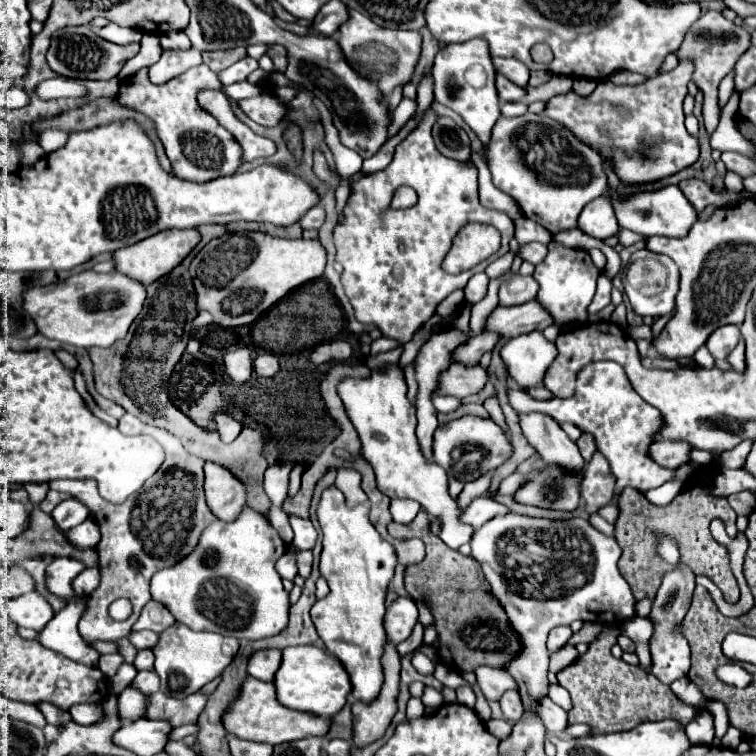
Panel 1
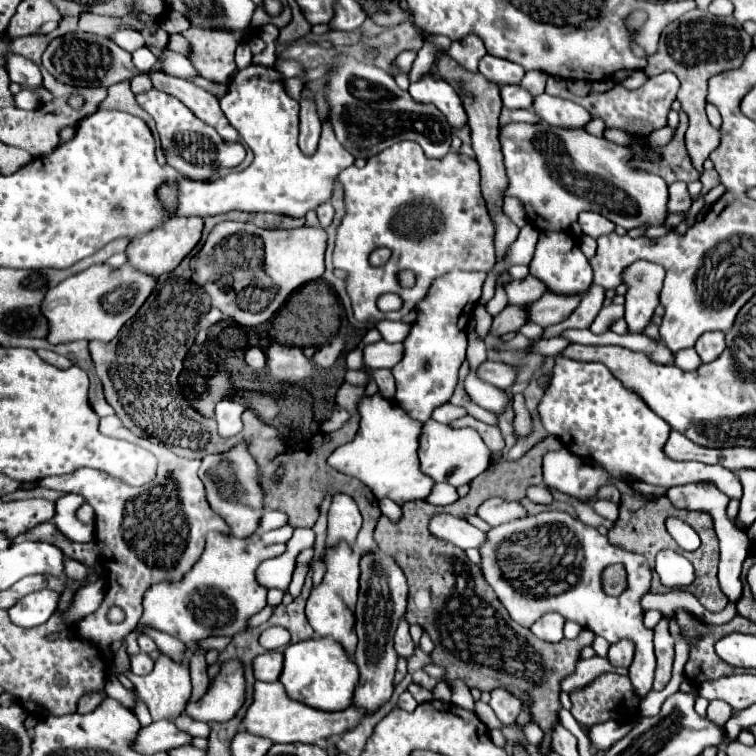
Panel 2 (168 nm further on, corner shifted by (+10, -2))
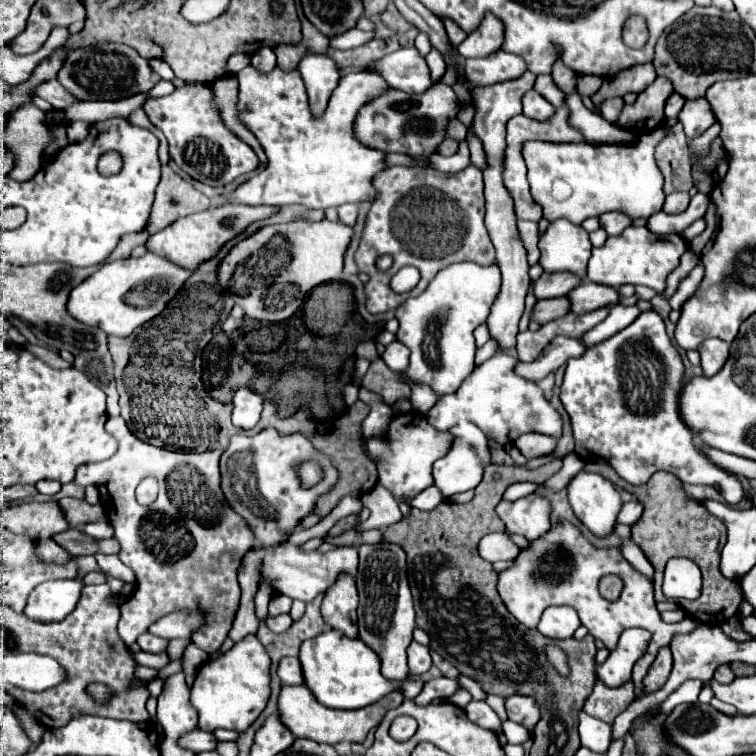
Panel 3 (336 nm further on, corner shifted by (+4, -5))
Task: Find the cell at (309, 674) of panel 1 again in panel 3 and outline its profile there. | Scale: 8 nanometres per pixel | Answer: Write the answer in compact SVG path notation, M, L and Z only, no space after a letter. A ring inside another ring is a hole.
M329 629L313 639L307 639L301 645L299 659L303 665L307 687L313 689L317 701L333 709L361 709L397 689L403 693L405 699L415 699L423 689L421 679L411 679L411 677L405 677L401 681L385 679L381 675L379 655L371 647L367 647L359 637L349 639L337 629Z

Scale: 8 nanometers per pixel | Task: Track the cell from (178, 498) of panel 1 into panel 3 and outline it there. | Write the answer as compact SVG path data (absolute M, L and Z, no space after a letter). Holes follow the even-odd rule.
M109 417L105 423L107 433L111 433L119 441L119 449L111 459L87 463L77 469L75 483L87 487L95 485L101 493L101 503L105 505L105 513L109 517L109 523L115 527L115 539L121 543L119 559L131 567L137 575L137 587L131 599L127 599L121 605L121 619L119 619L119 637L133 645L141 633L149 629L151 623L155 623L159 617L173 613L173 611L185 611L185 609L203 609L205 621L203 627L195 631L193 643L203 649L205 653L213 655L221 647L221 643L227 639L227 633L233 625L237 607L239 607L239 583L237 583L237 569L241 565L243 555L255 545L255 535L247 527L247 521L235 513L223 491L221 491L221 473L219 473L219 457L223 449L217 451L205 451L205 453L181 453L181 451L167 451L161 447L147 445L139 441L133 433L129 433L123 417ZM153 475L161 489L159 499L151 507L141 507L135 501L135 487L145 479ZM175 489L185 491L185 509L173 499Z

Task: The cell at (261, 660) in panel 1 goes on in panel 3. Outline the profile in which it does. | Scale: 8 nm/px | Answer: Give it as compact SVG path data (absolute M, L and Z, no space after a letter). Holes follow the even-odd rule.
M283 657L281 663L279 663L277 673L279 673L281 681L287 683L287 685L303 685L305 683L299 657Z

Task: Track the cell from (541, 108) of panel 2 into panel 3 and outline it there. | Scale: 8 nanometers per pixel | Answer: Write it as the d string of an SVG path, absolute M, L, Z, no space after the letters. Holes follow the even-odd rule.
M569 93L565 105L571 109L571 125L579 127L579 131L585 133L585 141L593 145L601 143L617 143L617 145L629 145L631 133L615 123L607 123L601 115L591 113L583 103L581 95Z

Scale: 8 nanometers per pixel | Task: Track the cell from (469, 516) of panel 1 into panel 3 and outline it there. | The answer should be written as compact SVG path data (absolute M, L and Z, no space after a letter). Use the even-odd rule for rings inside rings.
M531 493L513 503L501 501L497 513L507 525L507 531L527 537L529 541L539 539L551 529L551 503L547 497Z

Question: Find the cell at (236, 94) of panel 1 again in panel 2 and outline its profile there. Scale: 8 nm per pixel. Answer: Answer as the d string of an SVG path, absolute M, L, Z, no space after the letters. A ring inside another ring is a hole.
M197 76L197 78L193 80L193 82L195 82L195 84L199 84L199 87L205 89L206 91L208 91L209 93L211 93L219 99L220 97L222 98L228 90L227 84L213 83L201 76Z

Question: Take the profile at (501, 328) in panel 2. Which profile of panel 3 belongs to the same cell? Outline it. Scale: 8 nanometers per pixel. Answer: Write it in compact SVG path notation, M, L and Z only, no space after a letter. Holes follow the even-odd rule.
M567 295L553 297L553 299L541 299L541 301L537 301L531 317L543 325L543 323L549 323L557 317L567 315L569 309L571 309L571 301Z

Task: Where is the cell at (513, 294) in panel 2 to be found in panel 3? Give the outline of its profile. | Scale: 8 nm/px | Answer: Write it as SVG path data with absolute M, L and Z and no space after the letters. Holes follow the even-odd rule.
M543 273L535 285L533 291L537 299L547 299L547 297L561 297L573 291L577 285L581 285L583 279L575 273Z

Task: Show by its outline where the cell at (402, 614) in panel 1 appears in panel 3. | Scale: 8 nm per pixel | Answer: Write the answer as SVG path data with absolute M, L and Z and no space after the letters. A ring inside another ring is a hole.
M411 643L407 649L409 655L409 673L411 675L423 675L431 669L431 655L429 655L429 647L419 645L419 643Z

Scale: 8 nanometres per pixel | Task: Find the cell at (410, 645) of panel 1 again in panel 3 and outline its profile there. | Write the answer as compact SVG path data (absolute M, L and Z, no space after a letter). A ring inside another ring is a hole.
M283 685L281 695L279 695L279 715L281 715L281 721L291 729L291 733L295 737L305 737L305 739L313 739L317 743L329 743L329 745L337 745L341 741L363 743L367 733L383 721L385 713L393 707L399 707L401 701L403 701L403 695L399 691L393 691L387 697L383 697L381 701L367 705L363 709L339 711L339 709L329 709L329 707L321 705L307 685Z

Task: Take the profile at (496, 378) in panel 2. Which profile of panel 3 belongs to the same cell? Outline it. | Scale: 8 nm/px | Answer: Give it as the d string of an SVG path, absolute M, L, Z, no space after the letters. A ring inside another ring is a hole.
M559 335L551 341L551 345L533 363L517 363L515 371L529 381L539 381L545 375L549 375L551 371L557 371L571 357L581 357L585 351L587 351L587 347L583 343L583 337Z

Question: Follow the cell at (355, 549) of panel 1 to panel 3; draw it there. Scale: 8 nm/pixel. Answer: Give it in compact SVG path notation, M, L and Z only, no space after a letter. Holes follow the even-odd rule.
M339 577L339 581L325 593L325 599L323 599L323 605L321 605L323 619L333 629L343 631L347 637L357 637L357 625L349 617L349 611L353 611L353 609L357 609L357 587L355 587L355 581L353 581L353 577Z

